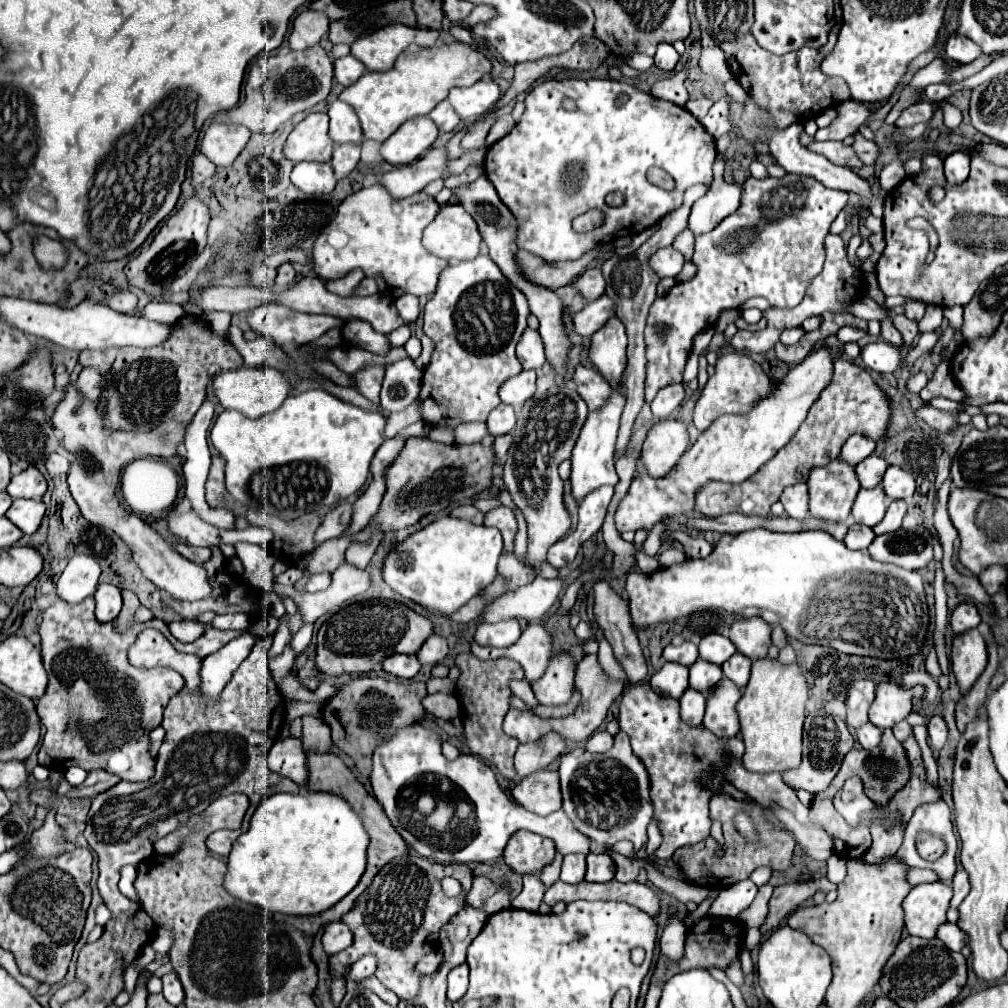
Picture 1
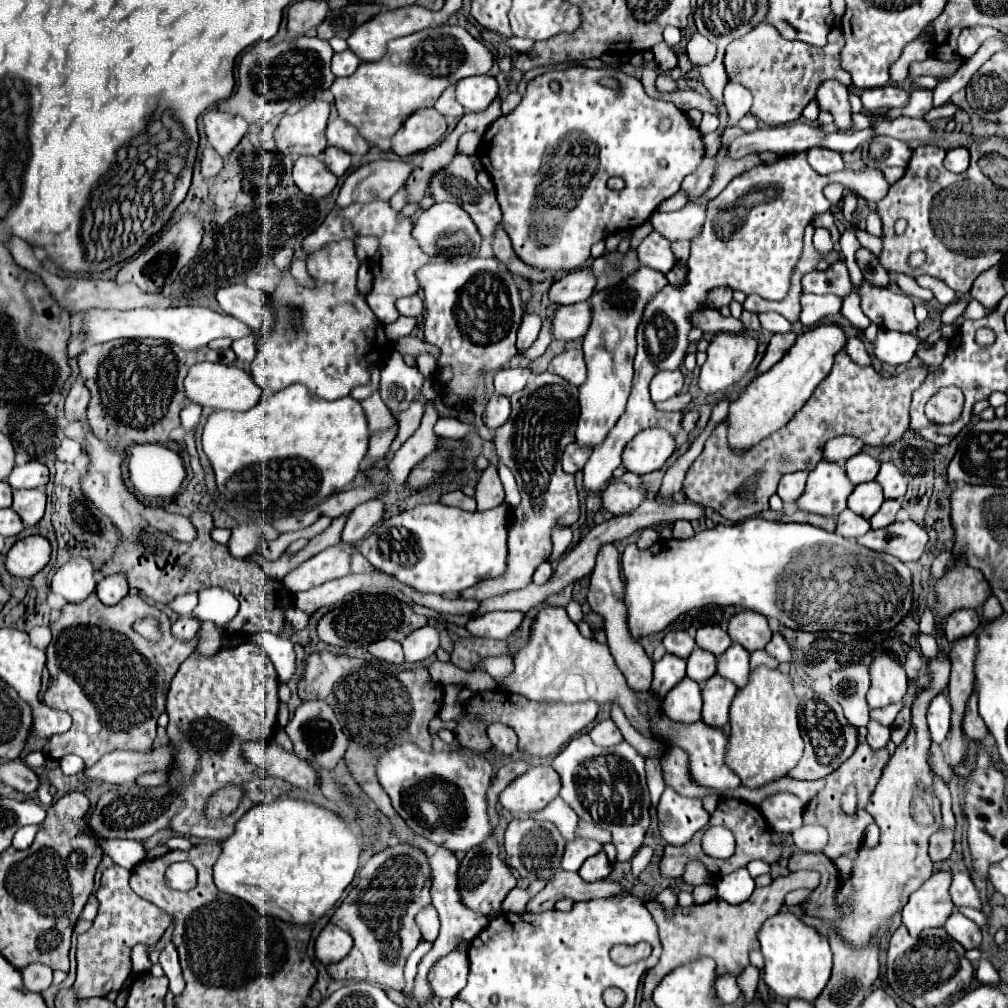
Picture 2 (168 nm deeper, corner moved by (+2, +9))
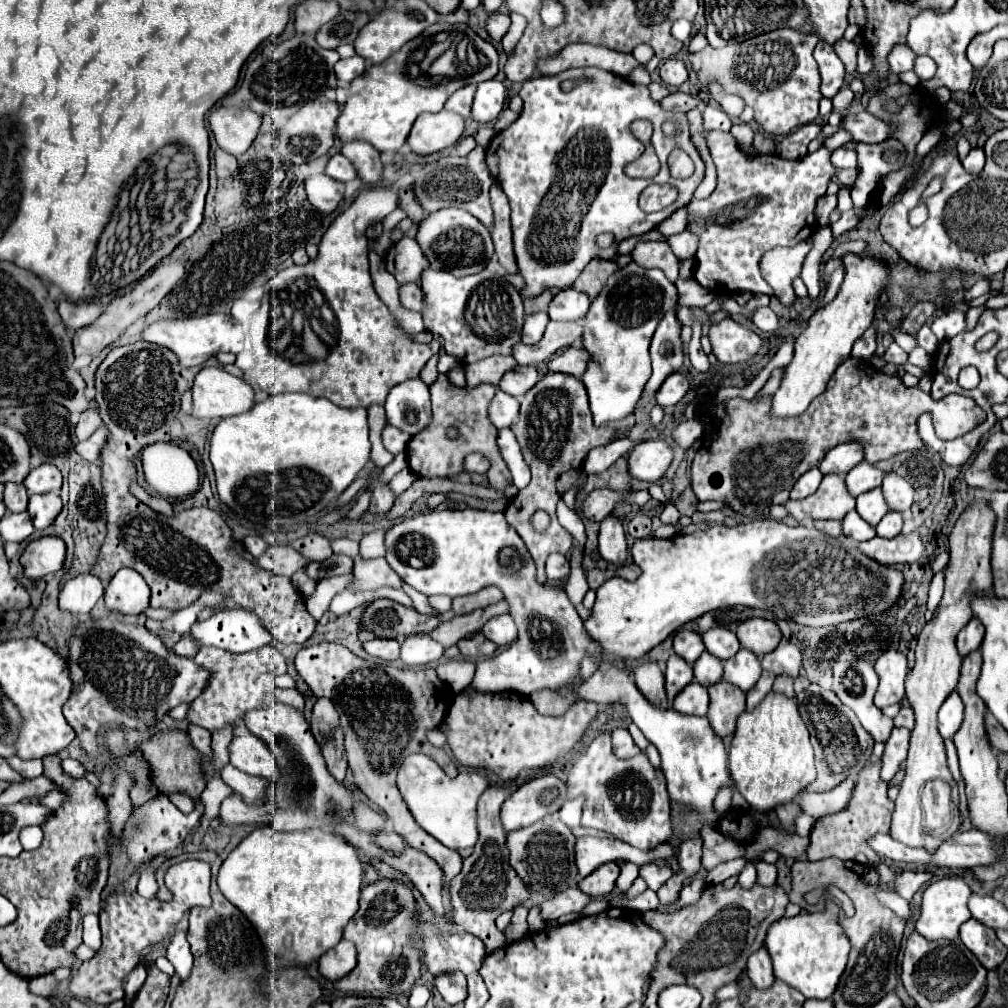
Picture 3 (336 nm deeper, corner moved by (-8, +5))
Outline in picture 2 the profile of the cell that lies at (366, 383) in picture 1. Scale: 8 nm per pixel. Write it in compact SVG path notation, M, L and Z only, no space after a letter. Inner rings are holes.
M375 389L371 397L363 399L361 405L363 405L363 409L367 411L367 421L369 421L371 433L381 431L381 429L393 425L393 415L391 415L391 411L385 407L385 403L381 401L379 389Z

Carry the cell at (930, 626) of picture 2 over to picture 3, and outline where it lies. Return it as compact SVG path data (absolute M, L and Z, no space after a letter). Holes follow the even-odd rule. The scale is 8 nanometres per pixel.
M945 569L937 571L933 575L933 579L931 579L931 585L929 585L929 603L927 603L929 611L935 611L935 607L941 601L941 595L943 595L943 579L945 579Z

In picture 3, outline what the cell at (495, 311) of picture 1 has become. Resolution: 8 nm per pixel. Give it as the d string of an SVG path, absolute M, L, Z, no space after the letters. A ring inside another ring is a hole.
M425 269L421 275L421 291L425 295L425 311L423 311L425 329L431 331L433 335L439 335L443 339L443 349L449 355L453 355L461 365L475 363L489 355L511 355L513 345L521 341L523 301L519 291L503 275L483 269L477 275L457 279L449 271Z

